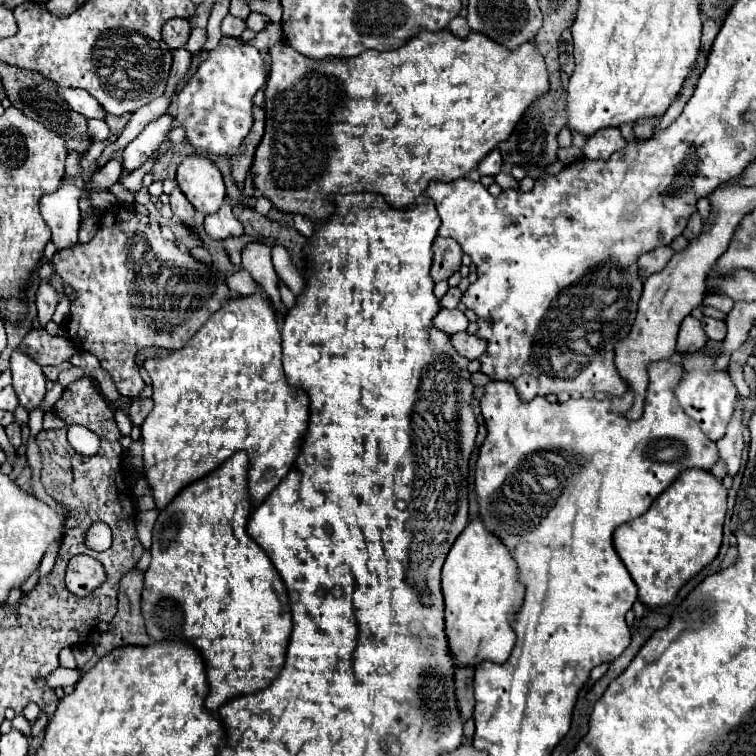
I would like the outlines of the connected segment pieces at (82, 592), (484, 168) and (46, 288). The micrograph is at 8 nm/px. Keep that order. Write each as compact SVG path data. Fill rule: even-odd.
M78 554L70 558L66 566L66 588L74 596L88 596L106 580L106 570L102 562L92 556Z
M492 150L492 152L480 162L478 172L480 172L482 176L496 176L496 174L500 174L500 168L502 168L502 156L500 156L498 150Z
M42 282L38 286L38 292L36 292L36 308L38 308L40 328L44 328L52 320L52 314L56 310L56 304L58 304L56 290L48 282Z

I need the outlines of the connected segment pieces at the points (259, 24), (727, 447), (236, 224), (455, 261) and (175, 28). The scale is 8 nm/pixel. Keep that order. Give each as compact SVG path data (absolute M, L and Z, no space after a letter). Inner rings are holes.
M252 12L252 14L248 16L246 24L248 24L248 28L252 28L254 32L260 32L260 30L264 30L264 28L268 26L268 16L264 16L264 14L260 14L260 12Z
M738 400L736 404L736 412L732 416L732 422L728 424L728 432L722 440L716 442L718 452L720 452L720 460L726 462L726 472L728 476L736 476L738 468L740 468L740 454L742 454L742 404Z
M224 204L216 214L208 214L204 218L204 230L214 240L226 240L226 238L240 238L240 236L244 236L244 226L232 214L230 204Z
M438 236L434 240L434 262L432 262L432 270L430 270L430 276L440 282L440 280L446 280L450 278L452 272L456 272L460 268L460 262L462 262L462 248L460 244L454 240L454 238L442 238Z
M172 18L162 28L162 40L170 50L182 48L190 36L190 22L186 18Z

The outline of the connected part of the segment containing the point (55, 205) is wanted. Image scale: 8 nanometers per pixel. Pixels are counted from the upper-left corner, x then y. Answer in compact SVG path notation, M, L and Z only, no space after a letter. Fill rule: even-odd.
M62 184L56 192L44 194L40 198L42 218L50 226L50 230L52 230L52 242L58 248L70 248L70 246L74 246L78 242L78 228L80 228L80 208L78 208L78 202L80 202L82 194L84 194L82 188L78 188L74 184Z

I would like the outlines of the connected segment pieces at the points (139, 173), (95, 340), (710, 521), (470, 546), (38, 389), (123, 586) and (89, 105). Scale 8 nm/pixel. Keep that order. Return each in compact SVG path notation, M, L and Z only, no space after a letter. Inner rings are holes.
M149 157L144 164L132 172L129 176L121 180L125 188L128 188L133 194L142 187L142 180L144 175L152 169L154 164L158 161L159 158Z
M124 206L106 210L100 216L96 236L86 244L74 246L72 250L58 250L54 254L54 264L62 280L74 288L74 300L66 322L68 338L78 350L94 354L100 360L100 366L110 372L118 392L130 398L136 398L146 386L134 362L138 350L146 346L164 346L168 350L182 348L196 334L196 330L204 326L208 316L232 296L228 286L220 282L218 272L202 262L196 262L188 252L182 252L172 242L166 242L160 234L160 224L154 218L140 216Z
M690 468L664 490L642 516L614 530L614 548L638 586L638 600L648 608L670 604L678 590L708 566L722 544L726 488L710 472Z
M480 516L468 522L464 534L452 544L442 568L442 594L446 604L446 636L454 664L480 664L484 660L506 662L516 644L512 622L524 602L524 584L520 582L516 560L510 550L492 532L486 530Z
M16 348L10 356L12 370L12 386L18 394L20 406L26 410L38 408L46 394L46 378L38 362L34 362L24 350Z
M134 568L120 578L118 590L118 612L110 622L110 628L100 634L100 642L94 652L102 658L110 650L126 644L150 644L152 638L146 634L146 622L140 612L140 594L144 584L144 572Z
M60 88L58 94L66 100L66 104L74 112L78 112L86 118L104 118L104 110L88 92L84 92L80 88Z

